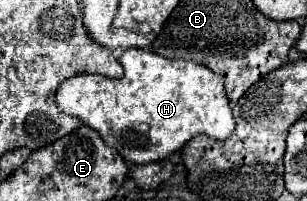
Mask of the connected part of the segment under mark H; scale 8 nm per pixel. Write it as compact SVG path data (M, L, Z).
M130 48L120 56L124 76L118 80L80 74L56 90L58 108L80 118L96 130L106 146L114 148L128 164L166 160L194 136L206 134L226 140L234 132L234 116L224 94L222 78L190 60L162 58L144 48Z

